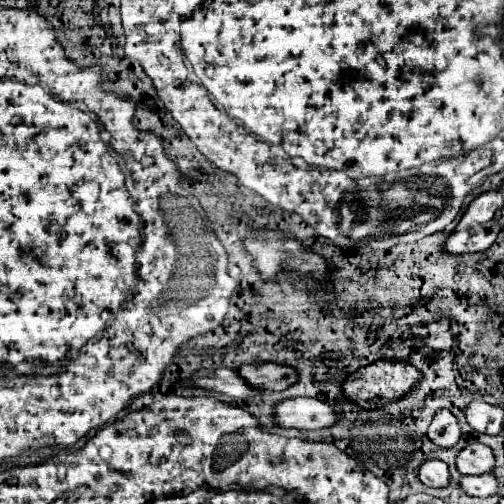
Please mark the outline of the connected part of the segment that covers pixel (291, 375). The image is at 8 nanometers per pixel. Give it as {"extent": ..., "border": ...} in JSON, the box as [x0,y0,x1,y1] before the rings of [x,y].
{"extent":[237,363,297,391],"border":[[[261,363],[261,365],[241,365],[237,369],[239,377],[247,381],[247,385],[259,391],[285,391],[289,385],[297,381],[295,369],[277,363]]]}

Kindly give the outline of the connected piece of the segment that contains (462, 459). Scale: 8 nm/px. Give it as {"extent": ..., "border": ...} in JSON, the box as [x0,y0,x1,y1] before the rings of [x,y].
{"extent":[457,443,495,475],"border":[[[473,443],[459,451],[457,455],[457,471],[463,475],[481,475],[493,469],[495,457],[487,445]]]}

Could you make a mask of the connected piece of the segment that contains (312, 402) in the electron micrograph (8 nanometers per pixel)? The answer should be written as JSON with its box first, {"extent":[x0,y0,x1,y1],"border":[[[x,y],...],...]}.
{"extent":[273,397,335,429],"border":[[[289,397],[279,401],[273,409],[275,425],[285,429],[325,429],[335,423],[335,417],[329,403],[311,397]]]}

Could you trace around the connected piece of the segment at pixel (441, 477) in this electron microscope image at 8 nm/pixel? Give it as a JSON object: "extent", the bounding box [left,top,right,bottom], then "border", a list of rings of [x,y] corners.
{"extent":[417,459,449,487],"border":[[[427,459],[419,465],[417,479],[427,487],[447,487],[449,485],[449,469],[439,459]]]}

